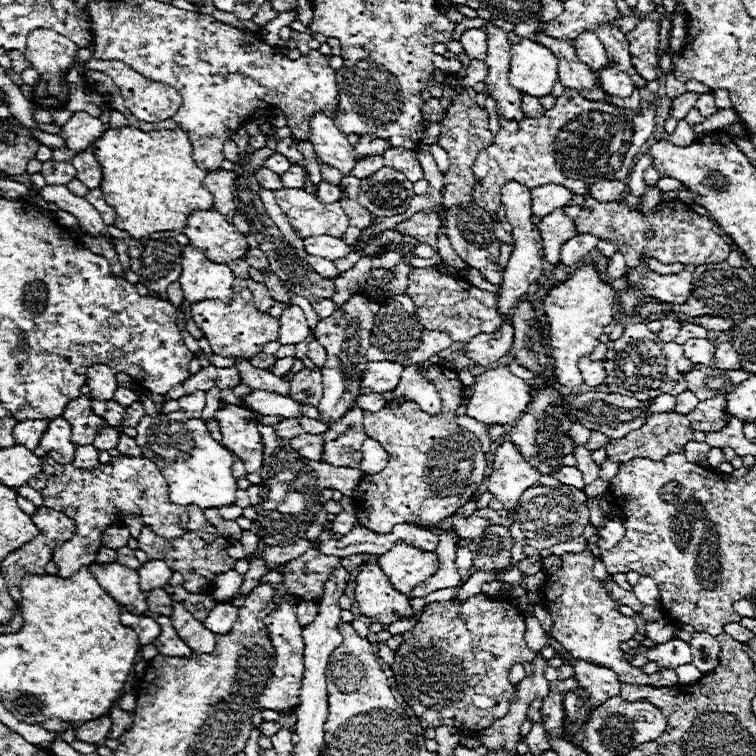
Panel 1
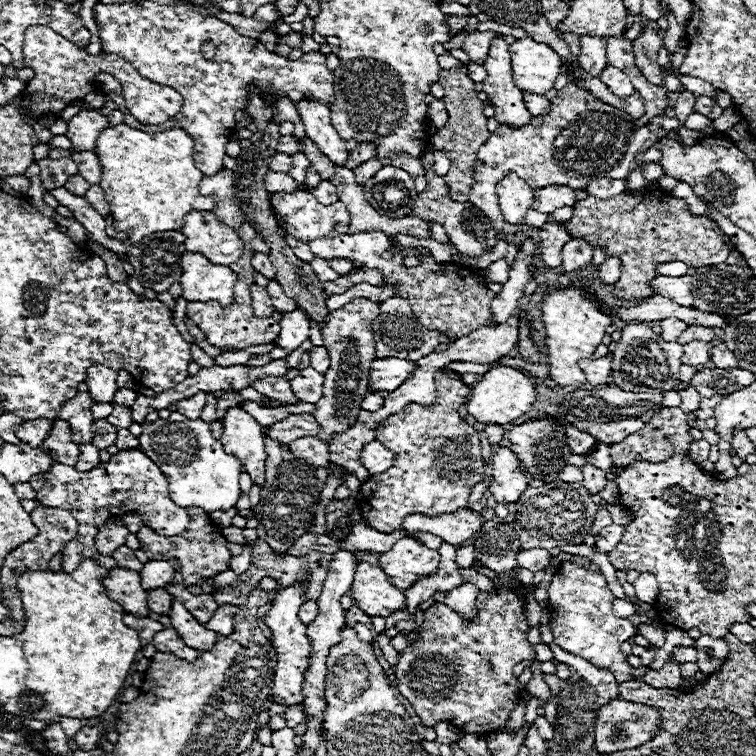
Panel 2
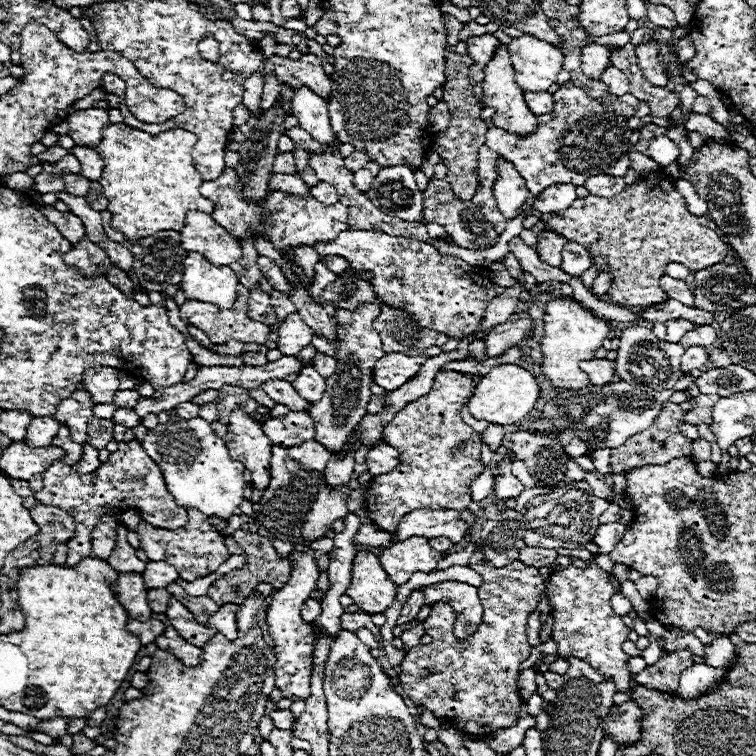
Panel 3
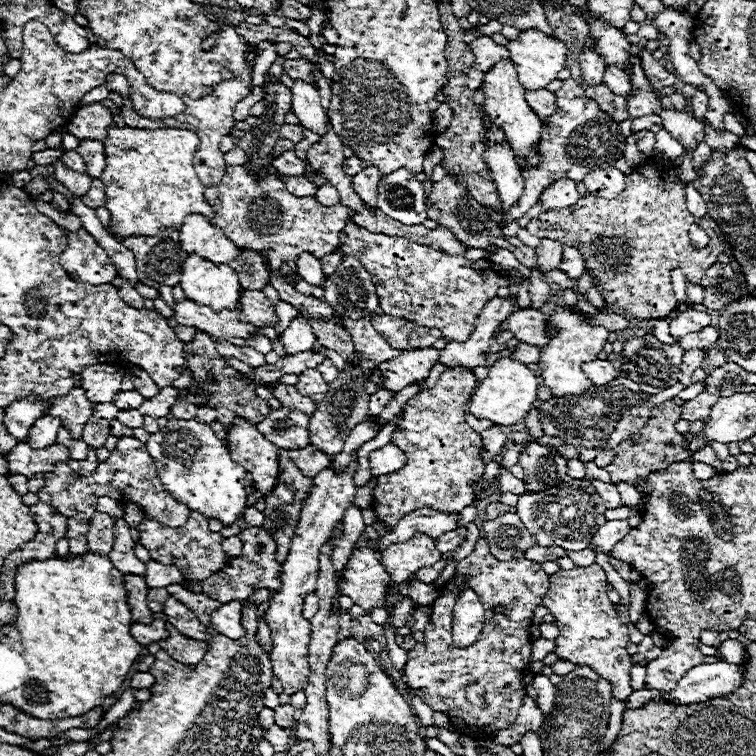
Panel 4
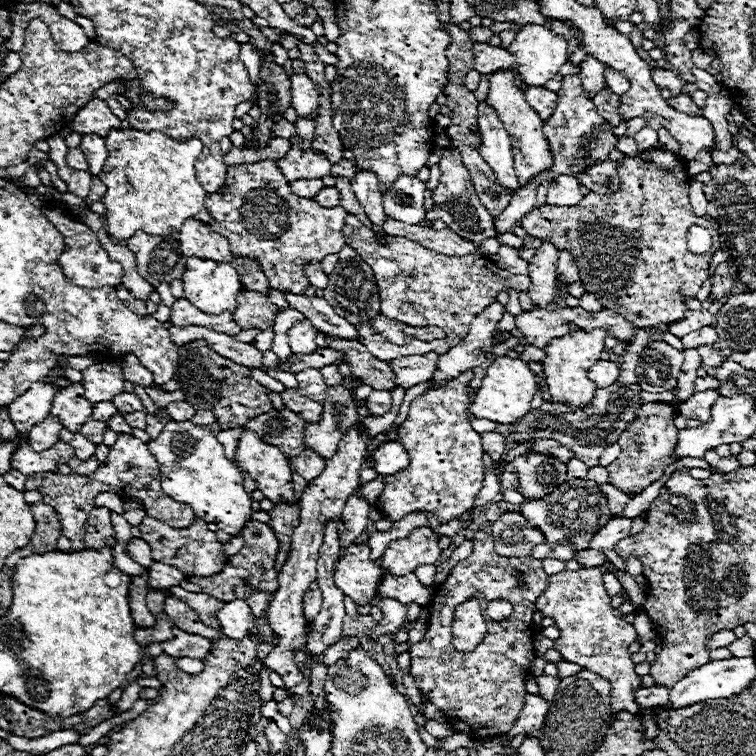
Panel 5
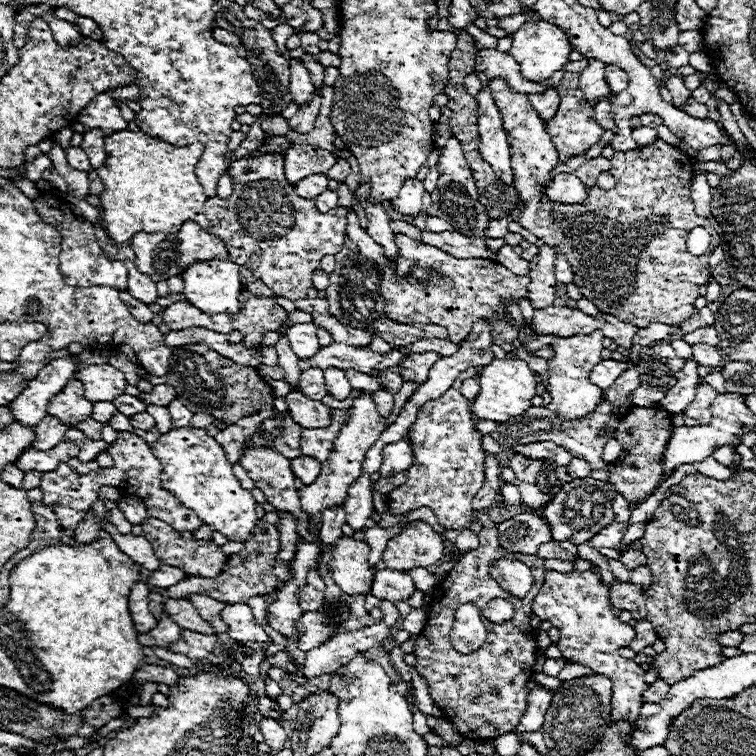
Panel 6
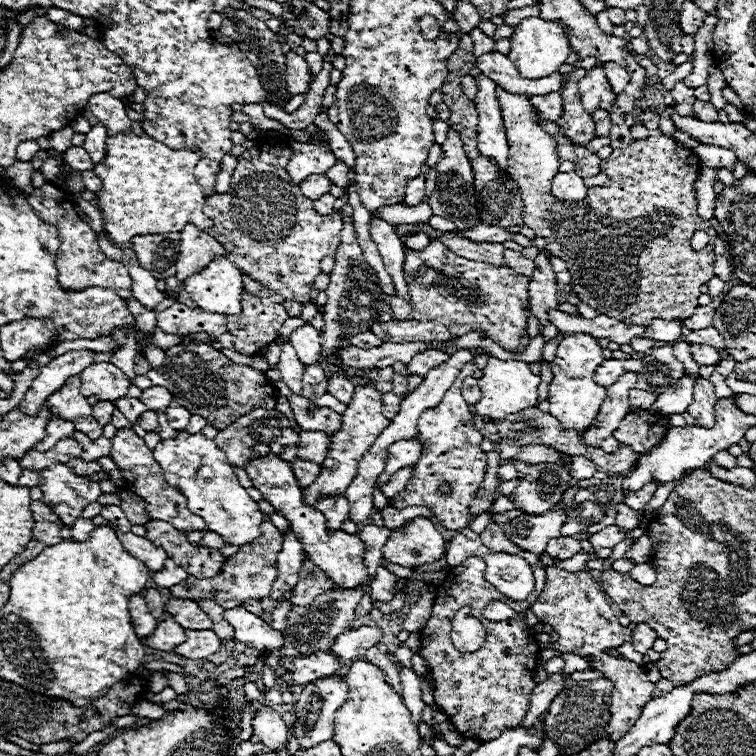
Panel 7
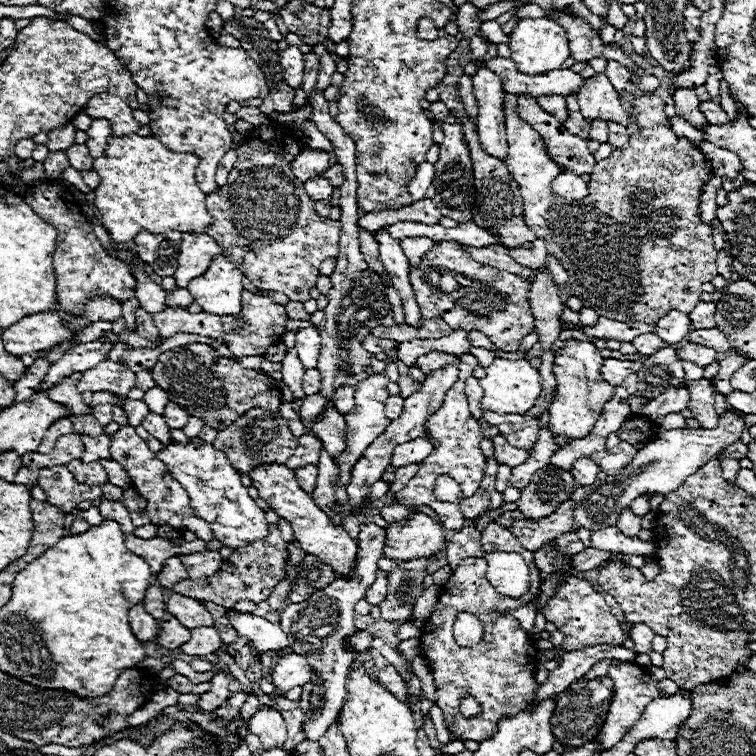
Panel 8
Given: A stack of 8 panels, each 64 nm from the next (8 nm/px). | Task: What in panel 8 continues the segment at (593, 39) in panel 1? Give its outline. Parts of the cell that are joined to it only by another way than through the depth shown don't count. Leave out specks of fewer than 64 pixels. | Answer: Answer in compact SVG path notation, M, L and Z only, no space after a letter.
M596 74L588 78L588 82L578 94L578 104L588 122L602 118L606 122L618 122L622 126L630 124L630 118L620 104L618 92L604 74Z

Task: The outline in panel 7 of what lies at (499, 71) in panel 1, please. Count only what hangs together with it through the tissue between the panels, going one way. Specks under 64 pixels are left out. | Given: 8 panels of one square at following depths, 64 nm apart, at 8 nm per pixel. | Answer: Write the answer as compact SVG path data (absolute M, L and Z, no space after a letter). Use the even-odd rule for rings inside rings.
M498 86L498 104L502 106L502 118L510 146L508 174L518 184L520 196L524 200L522 220L530 230L536 232L536 236L546 240L548 254L558 256L568 264L572 274L570 286L574 294L602 314L612 312L610 318L618 318L620 322L638 322L642 326L650 326L654 318L688 318L698 306L700 286L714 276L714 240L718 234L710 222L702 220L696 212L698 200L694 182L700 176L702 164L690 148L660 132L660 112L654 106L640 108L638 122L644 124L652 134L646 140L632 140L626 148L614 150L610 158L602 160L600 172L610 178L608 186L592 186L584 200L562 202L550 192L550 182L560 164L556 156L556 144L534 122L534 110L528 98L524 94L510 94ZM696 230L704 230L710 236L708 244L700 252L692 250L690 246L690 238Z

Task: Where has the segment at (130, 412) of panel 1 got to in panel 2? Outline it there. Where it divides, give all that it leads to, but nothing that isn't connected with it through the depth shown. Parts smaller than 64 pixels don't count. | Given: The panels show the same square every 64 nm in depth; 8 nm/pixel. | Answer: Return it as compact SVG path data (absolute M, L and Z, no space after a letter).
M280 358L280 360L272 360L270 364L266 364L266 366L258 366L258 368L254 368L254 366L212 366L212 368L200 368L200 372L196 374L196 376L192 376L192 378L186 378L184 382L180 382L178 386L174 386L174 388L170 388L170 390L166 390L166 392L160 392L160 394L156 394L154 398L146 398L146 396L138 396L138 400L134 402L134 406L130 408L130 412L134 414L134 422L138 422L138 424L142 424L144 422L144 418L146 418L146 414L150 412L150 410L162 410L162 408L168 408L170 404L178 404L180 400L186 400L186 398L192 398L194 394L198 394L198 392L216 392L216 390L242 390L242 388L248 388L248 386L252 386L258 378L266 378L266 376L286 376L286 372L288 372L290 368L286 366L286 360L284 358Z

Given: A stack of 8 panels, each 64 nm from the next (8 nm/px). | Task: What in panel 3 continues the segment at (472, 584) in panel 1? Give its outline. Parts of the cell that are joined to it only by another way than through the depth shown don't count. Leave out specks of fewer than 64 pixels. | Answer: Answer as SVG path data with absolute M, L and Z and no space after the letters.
M438 582L432 586L424 586L424 602L434 604L440 600L448 600L454 608L454 636L464 640L476 632L483 616L483 606L476 588L462 582Z

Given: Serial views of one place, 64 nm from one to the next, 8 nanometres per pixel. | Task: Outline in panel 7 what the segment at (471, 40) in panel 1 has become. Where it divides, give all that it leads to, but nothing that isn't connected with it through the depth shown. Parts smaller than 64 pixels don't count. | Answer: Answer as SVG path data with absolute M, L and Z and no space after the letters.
M488 52L488 54L478 56L476 68L480 68L480 72L484 74L490 74L490 78L494 78L494 82L498 82L498 86L502 86L504 90L512 94L524 94L524 96L540 96L540 94L558 92L566 86L566 80L568 80L568 74L560 74L560 72L554 72L538 80L524 78L518 74L512 60L498 52Z

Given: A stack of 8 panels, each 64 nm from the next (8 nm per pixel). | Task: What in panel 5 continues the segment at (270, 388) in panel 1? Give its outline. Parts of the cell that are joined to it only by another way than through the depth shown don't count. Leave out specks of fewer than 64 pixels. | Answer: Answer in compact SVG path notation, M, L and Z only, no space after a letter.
M286 388L280 396L282 396L286 408L292 410L292 412L296 412L306 424L322 420L322 410L324 408L322 408L320 402L314 402L314 400L298 394L298 390L294 390L294 388Z

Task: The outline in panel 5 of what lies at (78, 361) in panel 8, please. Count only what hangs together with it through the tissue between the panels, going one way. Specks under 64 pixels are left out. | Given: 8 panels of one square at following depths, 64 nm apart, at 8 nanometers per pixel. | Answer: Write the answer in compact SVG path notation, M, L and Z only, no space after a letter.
M52 378L48 382L34 382L26 394L18 396L10 406L10 420L14 422L16 430L28 430L42 422L50 414L50 402L54 394L60 390L60 384L54 384Z

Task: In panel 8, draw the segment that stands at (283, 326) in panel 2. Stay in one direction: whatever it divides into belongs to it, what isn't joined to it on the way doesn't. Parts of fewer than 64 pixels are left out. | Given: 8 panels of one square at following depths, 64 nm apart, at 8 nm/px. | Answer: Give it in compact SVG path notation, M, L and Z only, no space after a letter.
M302 328L296 334L296 354L302 362L302 366L308 368L316 368L318 358L320 358L320 334L316 328Z

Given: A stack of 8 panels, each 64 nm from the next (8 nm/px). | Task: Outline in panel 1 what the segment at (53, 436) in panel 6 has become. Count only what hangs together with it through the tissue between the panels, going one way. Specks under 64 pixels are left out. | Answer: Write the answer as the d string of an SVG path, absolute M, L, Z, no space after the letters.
M34 420L34 422L18 422L18 426L14 428L14 438L16 438L16 444L24 444L26 448L34 450L40 440L42 440L42 434L48 430L48 422L42 422L42 420Z

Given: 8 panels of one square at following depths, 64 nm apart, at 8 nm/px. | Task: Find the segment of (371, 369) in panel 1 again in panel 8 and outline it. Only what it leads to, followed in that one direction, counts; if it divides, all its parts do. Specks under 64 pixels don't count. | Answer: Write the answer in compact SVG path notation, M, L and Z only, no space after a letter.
M428 352L428 354L424 354L422 358L416 360L416 366L420 366L422 372L428 374L428 372L434 372L434 370L440 370L440 368L452 364L454 360L456 360L454 354L446 354L446 352Z

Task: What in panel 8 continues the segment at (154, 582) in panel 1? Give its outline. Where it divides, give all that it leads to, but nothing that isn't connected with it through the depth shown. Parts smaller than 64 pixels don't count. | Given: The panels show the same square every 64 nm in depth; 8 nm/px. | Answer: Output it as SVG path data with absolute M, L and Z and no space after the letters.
M172 556L172 558L166 558L164 560L164 566L162 570L158 572L158 582L164 586L164 588L172 588L174 582L180 582L180 580L186 580L188 578L188 572L182 564L182 560L178 556Z

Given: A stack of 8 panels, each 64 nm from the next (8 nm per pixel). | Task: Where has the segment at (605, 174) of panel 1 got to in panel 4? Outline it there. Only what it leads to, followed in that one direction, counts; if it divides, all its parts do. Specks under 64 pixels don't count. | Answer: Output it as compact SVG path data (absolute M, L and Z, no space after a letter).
M566 78L562 82L562 88L556 92L556 112L550 118L542 120L542 140L538 146L542 166L522 172L526 188L520 200L516 202L516 206L512 206L508 214L504 212L500 214L492 208L486 208L490 219L504 228L508 220L512 222L522 218L538 202L542 190L554 184L558 178L574 178L576 182L582 182L582 178L590 174L590 170L598 170L602 166L614 164L618 154L622 154L624 150L624 142L626 138L620 134L618 122L602 114L598 104L586 98L582 86L576 80Z

